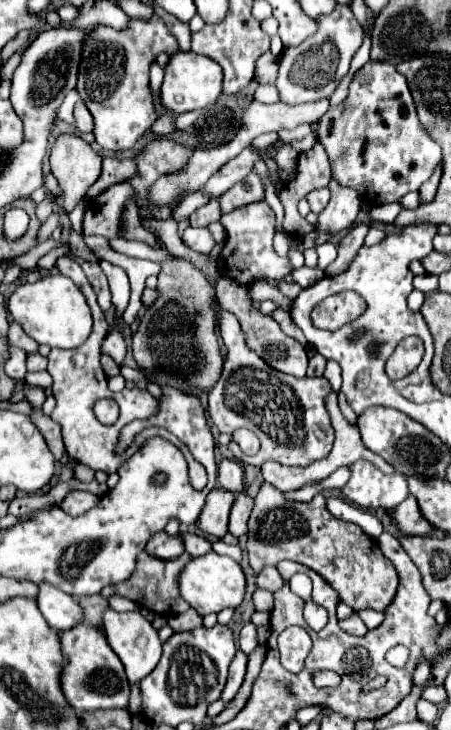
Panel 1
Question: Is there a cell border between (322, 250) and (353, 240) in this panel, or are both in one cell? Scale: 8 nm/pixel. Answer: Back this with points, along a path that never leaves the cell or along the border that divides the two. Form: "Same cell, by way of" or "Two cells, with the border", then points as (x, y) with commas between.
Two cells, with the border (325, 271), (327, 267), (330, 264), (332, 264), (332, 262), (334, 262), (334, 260), (337, 257), (338, 244)

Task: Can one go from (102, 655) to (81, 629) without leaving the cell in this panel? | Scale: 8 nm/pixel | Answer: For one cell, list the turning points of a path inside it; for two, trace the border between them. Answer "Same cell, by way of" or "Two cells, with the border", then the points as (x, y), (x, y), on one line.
Same cell, by way of (92, 643)

